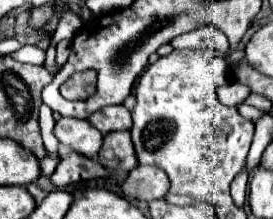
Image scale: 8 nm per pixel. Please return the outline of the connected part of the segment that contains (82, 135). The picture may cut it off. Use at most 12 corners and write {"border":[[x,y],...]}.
{"border":[[61,116],[55,136],[87,158],[97,158],[103,134],[87,120]]}

